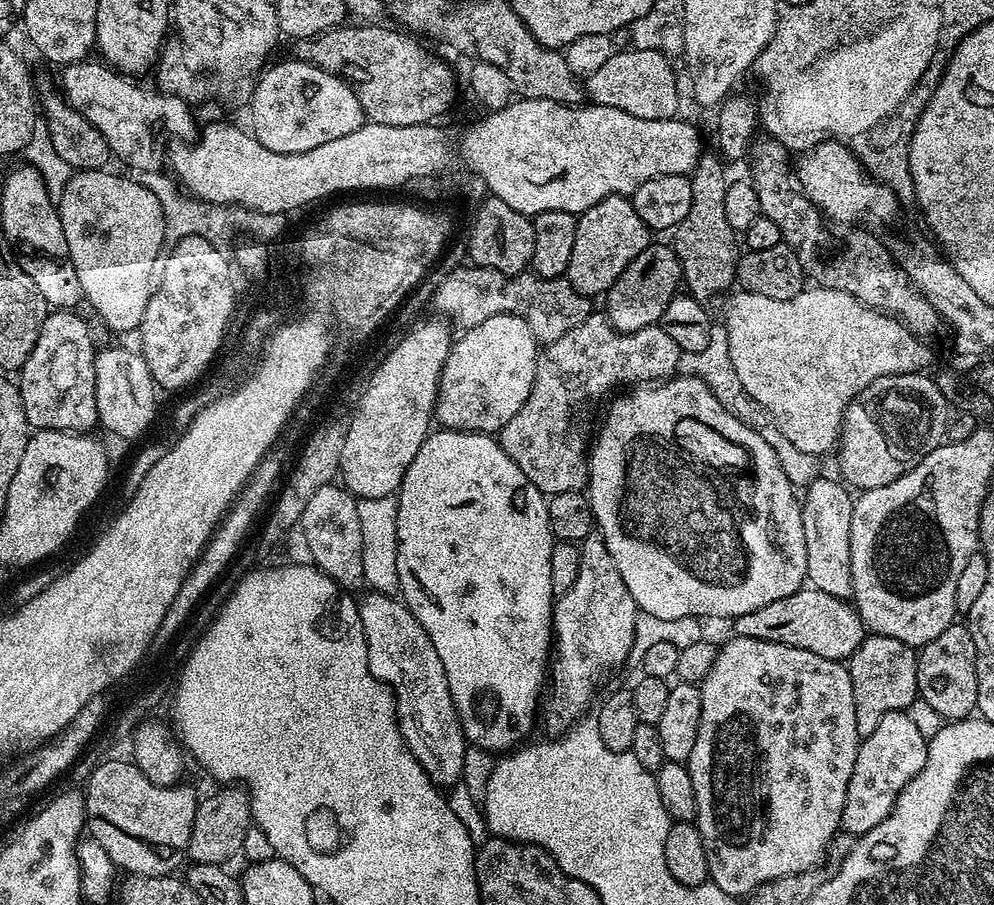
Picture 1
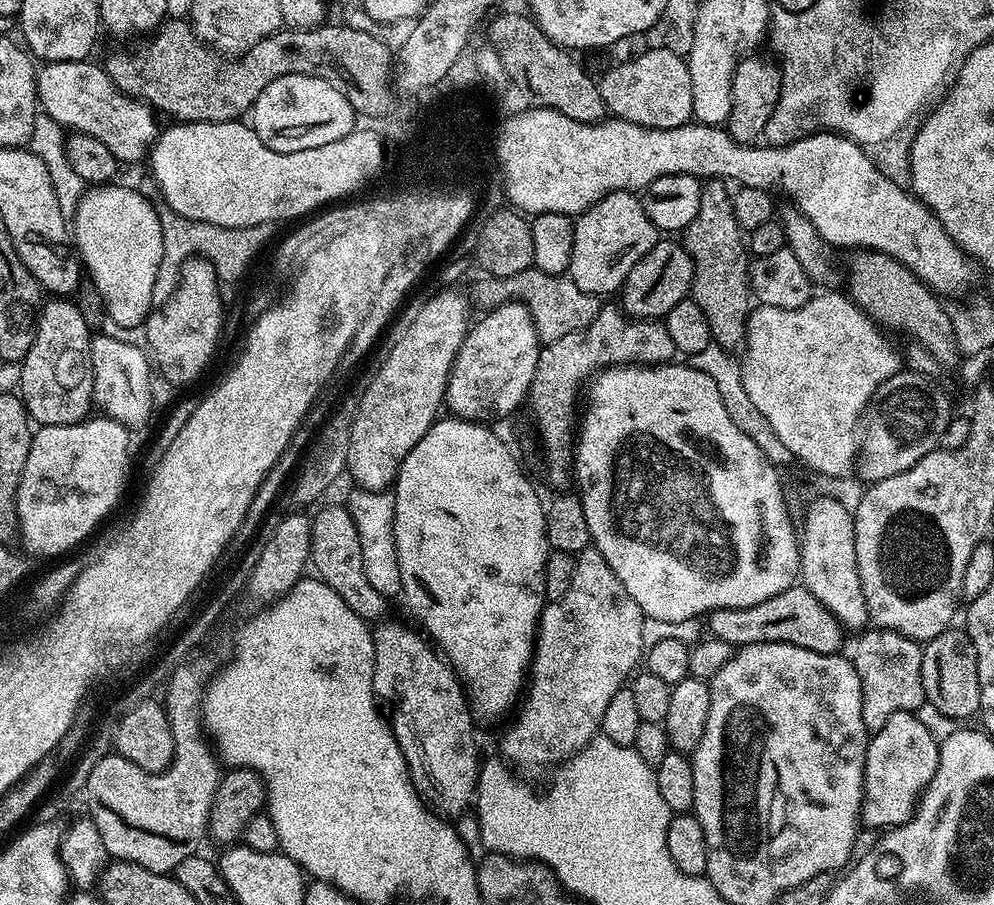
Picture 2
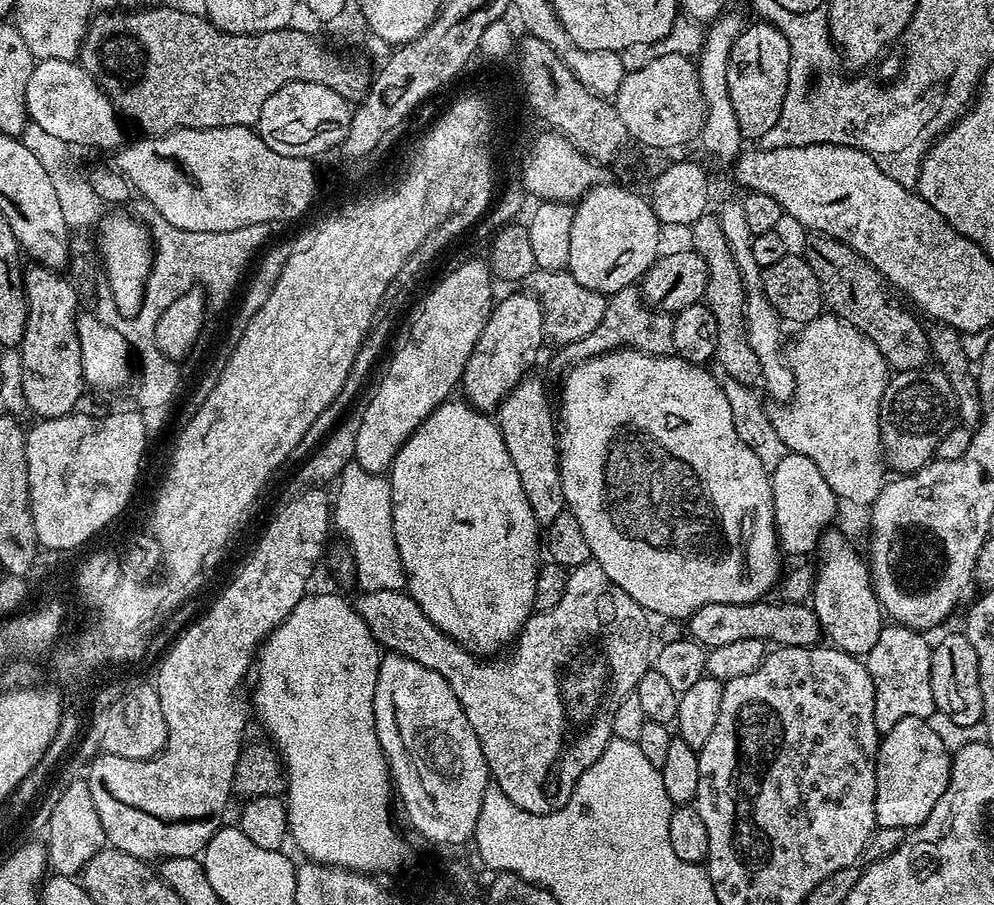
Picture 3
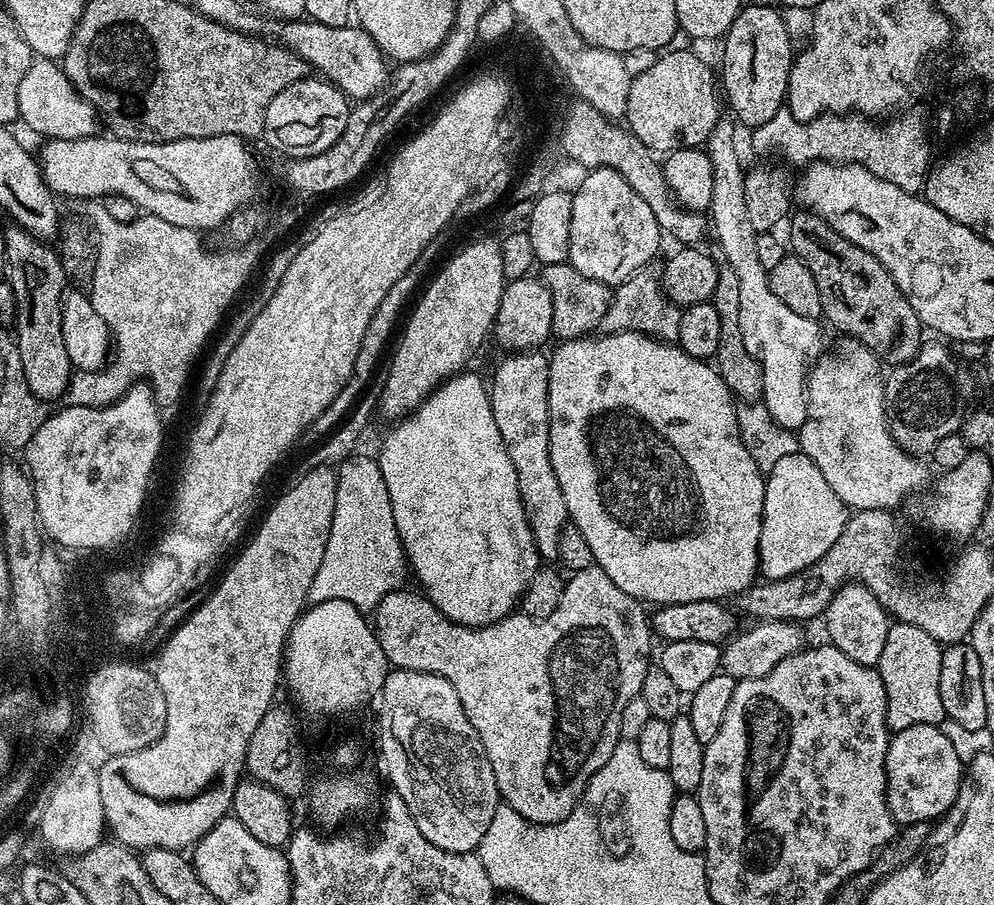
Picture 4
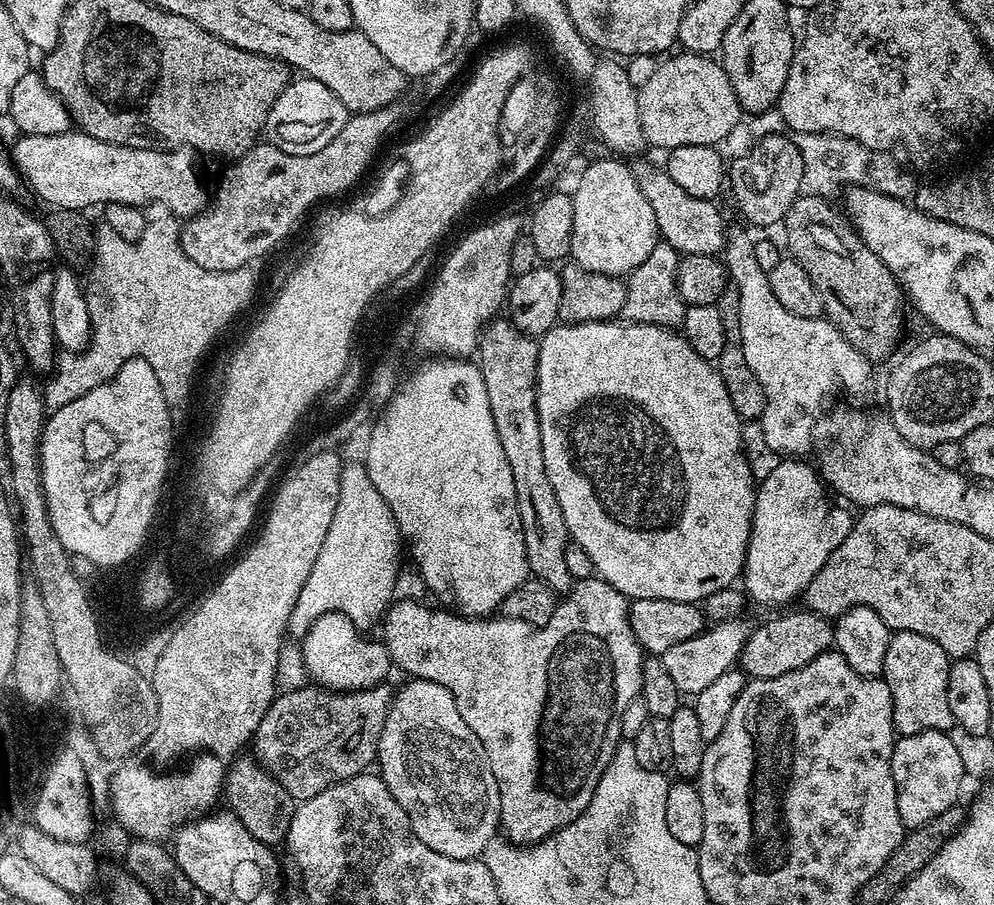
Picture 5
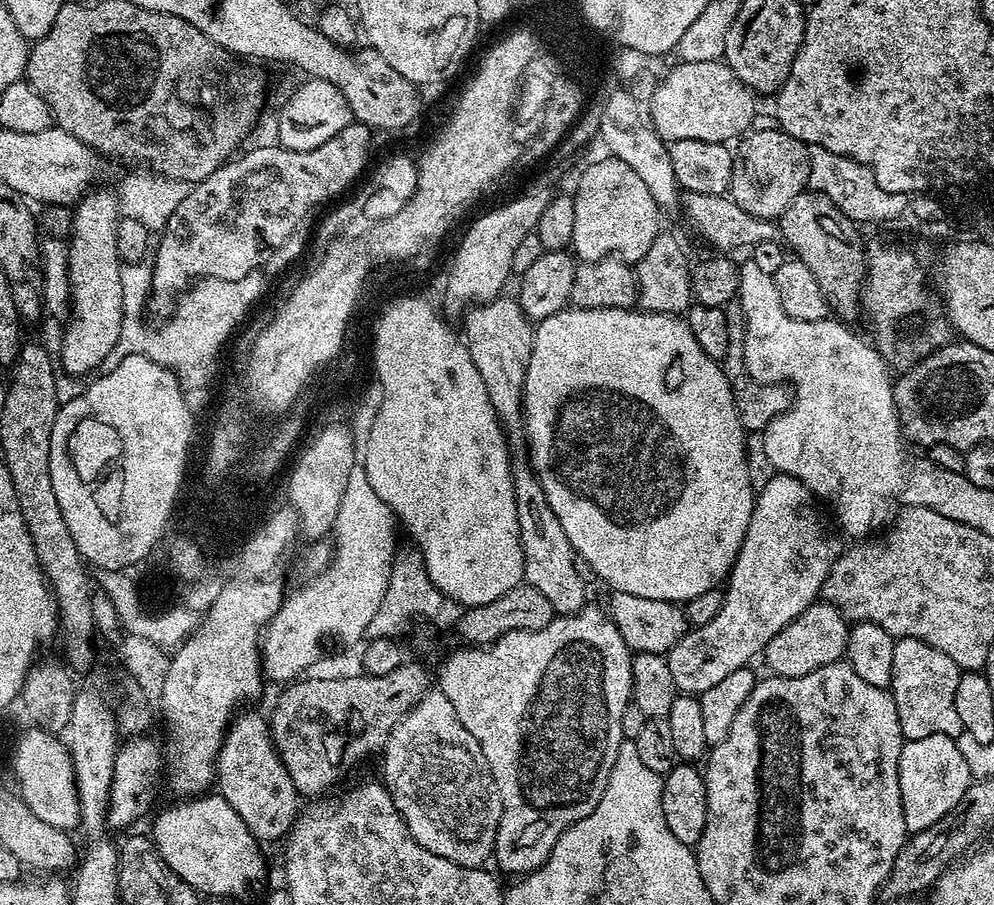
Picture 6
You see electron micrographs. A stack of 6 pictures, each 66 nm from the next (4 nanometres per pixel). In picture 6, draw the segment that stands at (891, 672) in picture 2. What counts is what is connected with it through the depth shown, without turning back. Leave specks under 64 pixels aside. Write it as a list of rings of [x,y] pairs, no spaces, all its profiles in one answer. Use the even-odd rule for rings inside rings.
[[[918,638],[896,640],[890,691],[905,740],[930,738],[930,734],[946,734],[955,738],[964,731],[962,718],[958,718],[958,709],[954,707],[954,693],[958,690],[961,671],[954,658]]]

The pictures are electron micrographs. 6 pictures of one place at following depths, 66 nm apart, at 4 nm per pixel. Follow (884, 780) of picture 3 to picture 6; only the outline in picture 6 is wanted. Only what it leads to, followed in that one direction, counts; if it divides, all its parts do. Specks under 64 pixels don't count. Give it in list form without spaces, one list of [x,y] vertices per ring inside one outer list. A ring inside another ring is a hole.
[[[930,734],[930,738],[905,740],[902,754],[898,758],[898,790],[902,794],[902,814],[906,818],[908,833],[921,832],[934,826],[934,822],[942,822],[946,814],[950,814],[959,806],[966,790],[973,782],[972,774],[953,737],[946,734]]]

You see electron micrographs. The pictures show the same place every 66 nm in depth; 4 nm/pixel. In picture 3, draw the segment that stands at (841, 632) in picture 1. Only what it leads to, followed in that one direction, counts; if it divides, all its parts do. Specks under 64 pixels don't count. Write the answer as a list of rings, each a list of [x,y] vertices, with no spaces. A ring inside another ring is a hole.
[[[710,602],[710,606],[702,606],[687,617],[687,635],[705,650],[726,646],[726,642],[739,642],[745,638],[763,640],[769,645],[786,648],[810,648],[819,641],[816,639],[821,639],[822,631],[816,617],[816,611],[807,603],[768,603],[727,604],[726,602]]]

